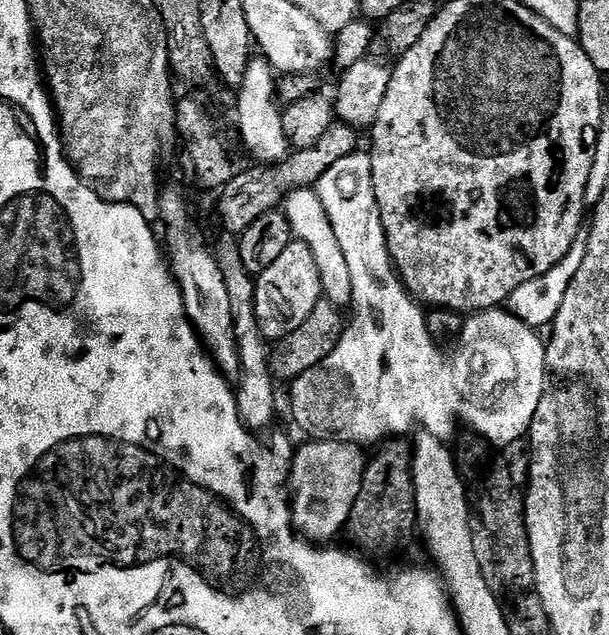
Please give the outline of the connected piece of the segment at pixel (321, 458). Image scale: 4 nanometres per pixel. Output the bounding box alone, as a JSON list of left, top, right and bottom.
[288,440,366,546]

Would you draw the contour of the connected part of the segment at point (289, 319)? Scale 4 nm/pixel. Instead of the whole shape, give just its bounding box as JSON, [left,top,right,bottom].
[255,239,322,342]

